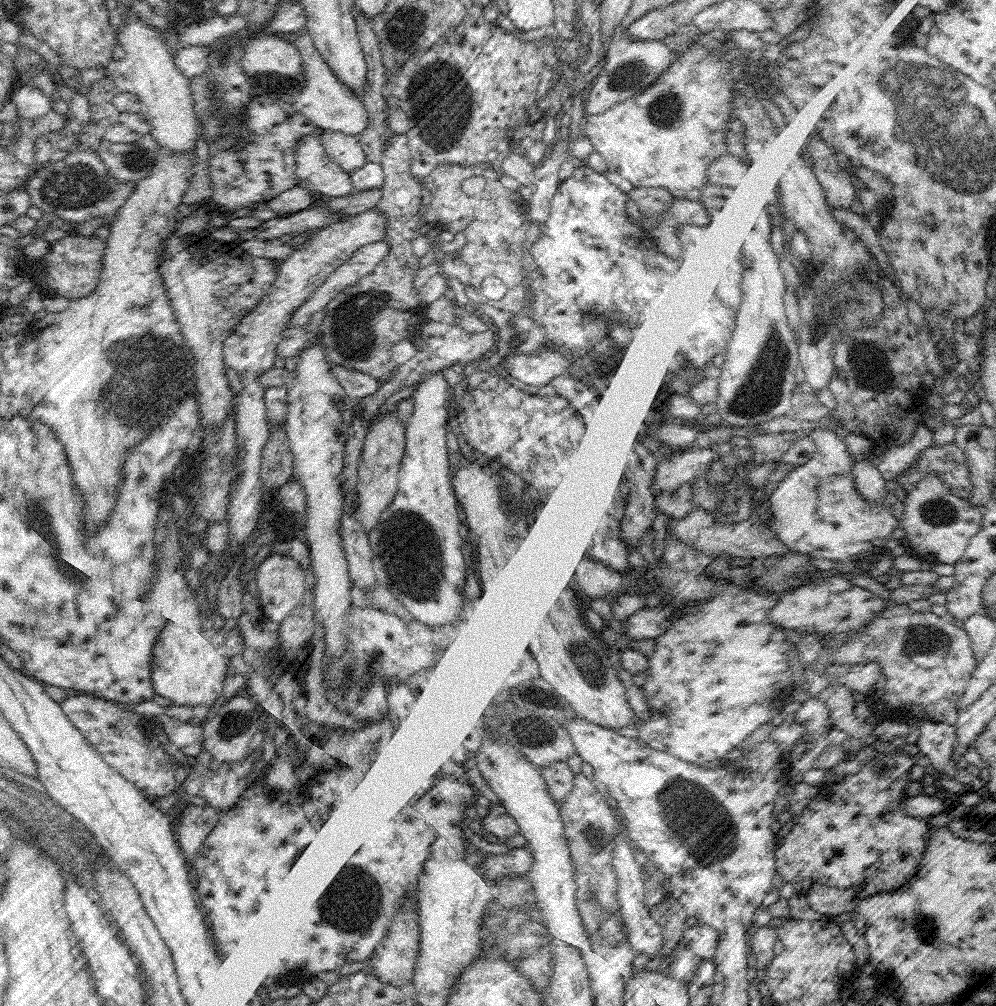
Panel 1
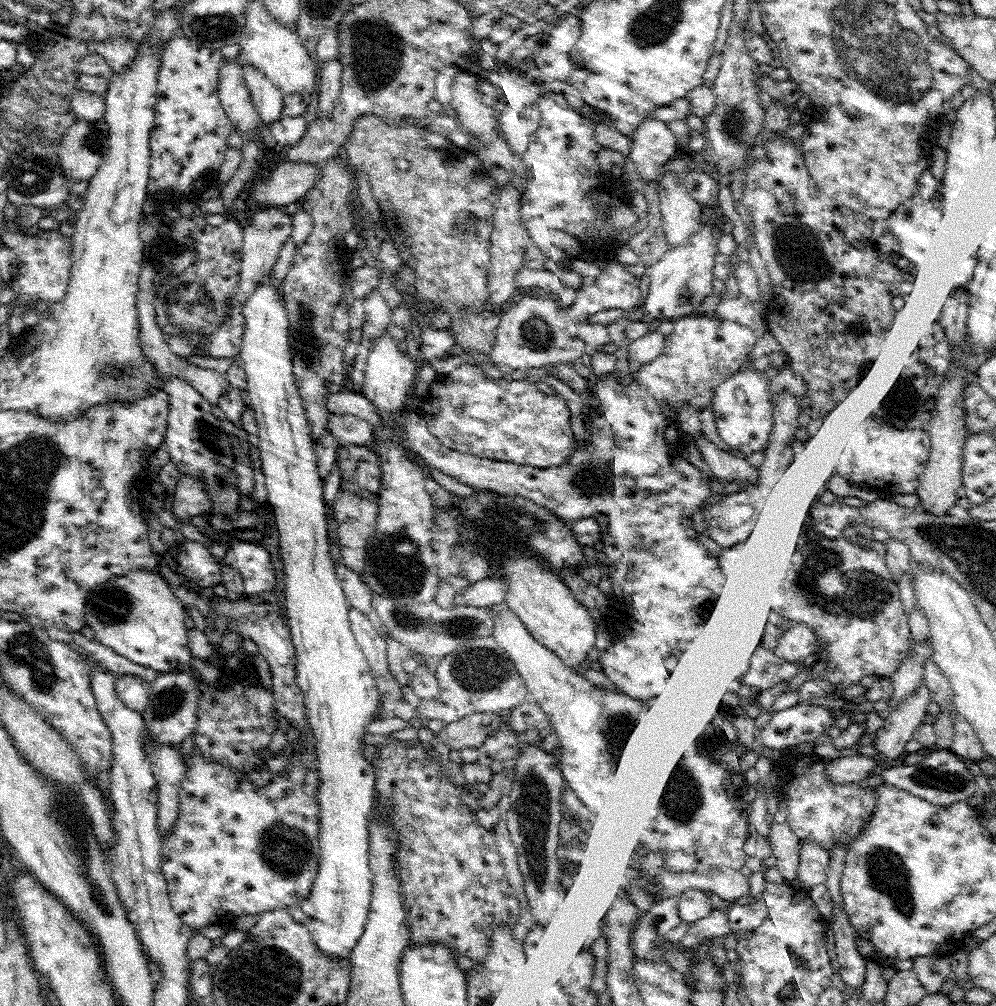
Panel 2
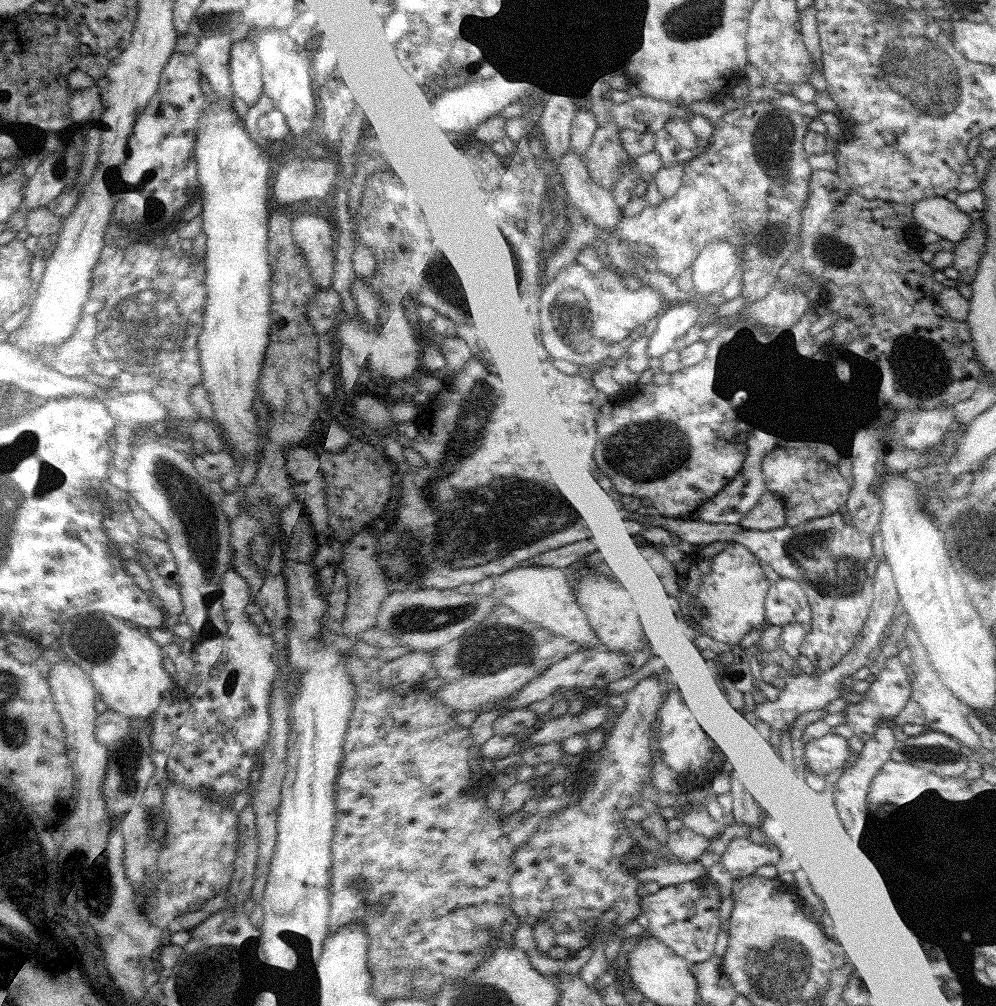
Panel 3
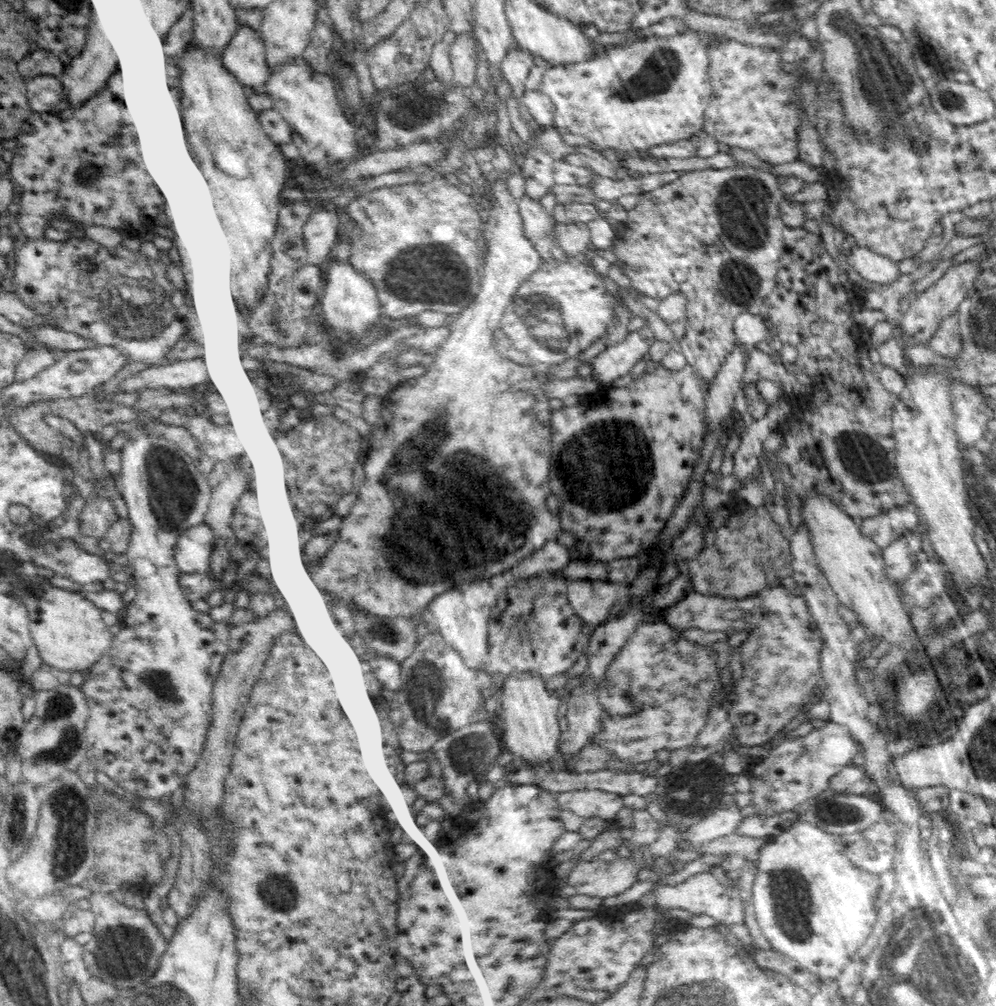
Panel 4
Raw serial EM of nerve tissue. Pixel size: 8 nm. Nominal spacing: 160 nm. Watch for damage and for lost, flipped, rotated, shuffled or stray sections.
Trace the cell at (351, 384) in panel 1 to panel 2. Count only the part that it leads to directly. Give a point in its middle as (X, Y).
(660, 588)

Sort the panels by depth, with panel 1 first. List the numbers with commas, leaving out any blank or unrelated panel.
1, 2, 3, 4

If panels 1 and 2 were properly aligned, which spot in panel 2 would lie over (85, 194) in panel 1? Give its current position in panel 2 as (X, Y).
(59, 177)

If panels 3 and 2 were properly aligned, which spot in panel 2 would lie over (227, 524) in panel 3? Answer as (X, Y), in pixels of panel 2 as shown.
(253, 488)

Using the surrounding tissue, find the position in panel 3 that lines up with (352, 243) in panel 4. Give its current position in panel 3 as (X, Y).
(347, 260)

